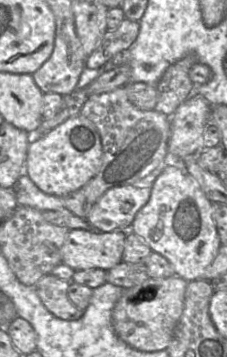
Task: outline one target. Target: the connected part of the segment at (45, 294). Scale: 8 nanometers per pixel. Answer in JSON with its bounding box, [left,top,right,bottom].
[34,274,84,320]

